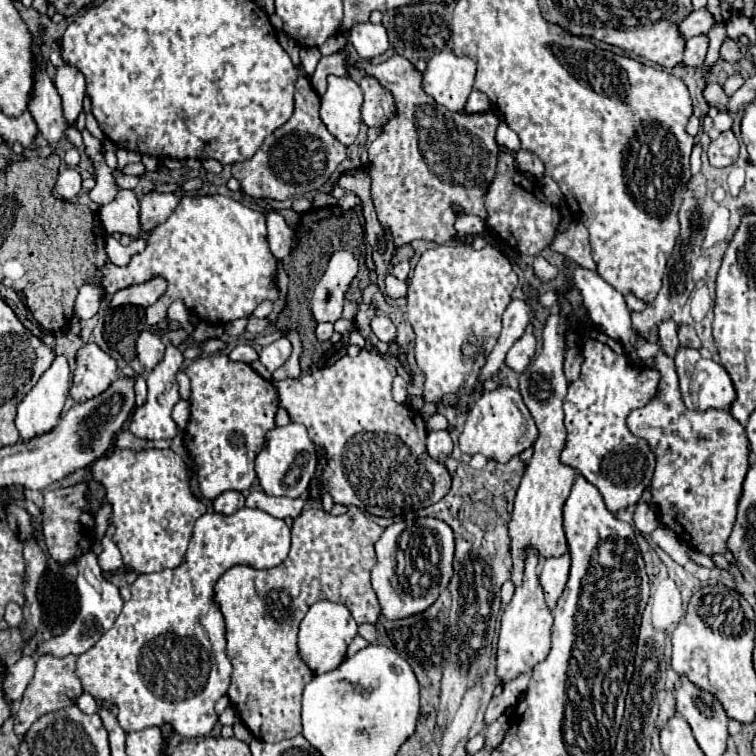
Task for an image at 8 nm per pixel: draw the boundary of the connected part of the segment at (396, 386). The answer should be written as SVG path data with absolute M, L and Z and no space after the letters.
M395 377L395 381L393 381L393 399L397 403L405 403L405 399L407 399L407 385L401 377Z

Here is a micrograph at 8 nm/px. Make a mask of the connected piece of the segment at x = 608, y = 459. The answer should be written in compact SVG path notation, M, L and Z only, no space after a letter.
M595 327L581 333L581 353L581 375L577 381L569 383L563 403L567 443L561 459L579 469L581 475L599 489L607 509L617 513L619 509L633 507L653 477L655 455L647 441L635 437L627 429L627 415L653 399L659 385L659 373L647 367L629 367L621 343L599 333Z

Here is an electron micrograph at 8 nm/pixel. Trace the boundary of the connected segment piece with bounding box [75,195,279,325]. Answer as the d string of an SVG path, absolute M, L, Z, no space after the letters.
M183 195L179 199L177 209L171 213L171 217L165 223L159 223L155 229L147 235L147 247L143 253L137 253L131 257L129 265L119 267L113 263L105 263L97 269L101 275L97 283L83 283L79 289L79 295L75 299L75 317L79 319L91 319L99 311L99 303L103 295L113 295L115 291L127 287L127 285L139 285L153 277L163 277L167 281L167 289L163 297L155 305L147 309L147 323L157 325L159 321L165 321L167 309L175 299L181 299L189 311L193 311L199 319L215 325L225 325L233 319L247 317L253 313L253 309L269 299L275 301L279 297L277 289L277 259L273 257L269 243L267 243L267 227L265 227L265 213L253 211L231 197L221 195Z

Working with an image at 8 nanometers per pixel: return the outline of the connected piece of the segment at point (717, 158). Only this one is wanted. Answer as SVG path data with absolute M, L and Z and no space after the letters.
M733 131L721 133L717 139L711 139L711 145L707 149L709 163L713 167L729 167L739 157L739 143Z

